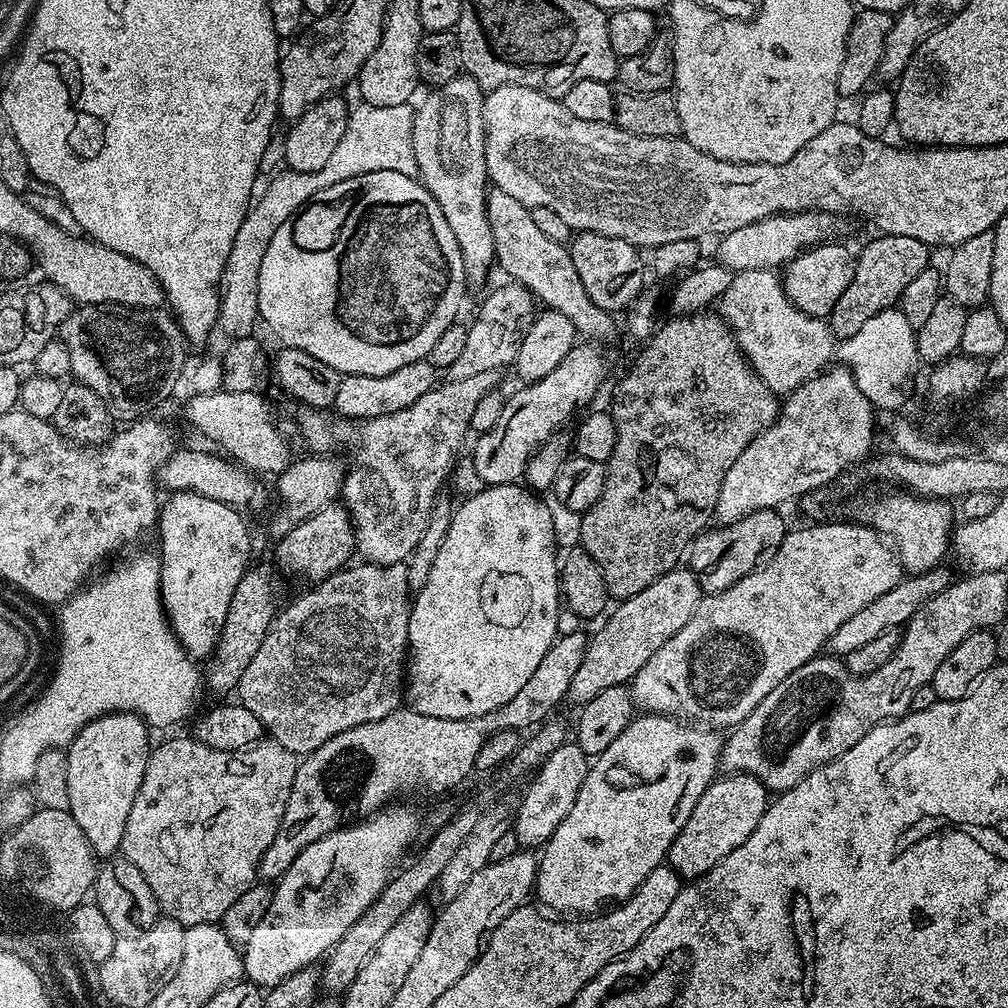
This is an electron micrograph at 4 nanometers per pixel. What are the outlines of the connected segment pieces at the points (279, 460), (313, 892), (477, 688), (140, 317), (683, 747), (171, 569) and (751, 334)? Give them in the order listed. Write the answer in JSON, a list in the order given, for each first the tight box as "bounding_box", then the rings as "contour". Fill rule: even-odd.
[{"bounding_box":[183,391,291,475],"contour":[[[259,391],[218,392],[194,396],[183,405],[187,420],[208,439],[218,444],[231,459],[249,471],[277,475],[291,463],[290,444],[276,427],[274,414]]]},{"bounding_box":[242,807,420,990],"contour":[[[396,807],[381,810],[366,820],[353,822],[339,828],[337,832],[326,834],[318,842],[306,846],[306,850],[302,850],[298,858],[294,858],[286,874],[275,885],[270,910],[266,910],[262,922],[254,926],[254,934],[250,934],[250,938],[242,946],[247,983],[267,990],[290,978],[290,974],[313,967],[328,955],[329,950],[342,938],[342,934],[346,934],[346,930],[350,930],[350,926],[354,926],[354,922],[358,922],[365,910],[383,894],[397,867],[396,856],[402,855],[411,846],[412,839],[420,828],[410,809]]]},{"bounding_box":[406,482,562,718],"contour":[[[520,482],[494,484],[484,486],[480,492],[463,499],[462,504],[455,505],[450,530],[446,530],[446,538],[442,538],[442,546],[438,546],[438,558],[434,558],[434,566],[430,566],[426,582],[415,593],[408,613],[410,663],[406,668],[406,700],[412,711],[418,714],[430,714],[430,718],[474,718],[478,714],[490,714],[490,710],[506,706],[506,702],[510,702],[510,698],[514,698],[514,694],[522,690],[523,684],[530,679],[530,674],[538,670],[538,662],[546,658],[546,650],[550,650],[550,646],[556,641],[560,628],[559,614],[562,609],[558,545],[550,510],[545,501],[536,496],[539,495]]]},{"bounding_box":[62,304,190,422],"contour":[[[82,304],[68,317],[62,329],[66,350],[70,350],[71,375],[75,383],[90,386],[108,402],[108,412],[117,421],[131,422],[147,417],[151,408],[168,400],[182,366],[190,357],[190,345],[184,339],[180,323],[167,307],[127,308],[117,304]]]},{"bounding_box":[534,714,722,914],"contour":[[[640,714],[631,720],[626,730],[622,730],[622,734],[618,734],[618,738],[614,738],[614,742],[610,742],[610,746],[606,746],[606,750],[602,750],[602,754],[591,761],[586,782],[582,782],[582,790],[578,790],[578,798],[574,798],[570,814],[562,818],[558,830],[554,830],[554,834],[539,853],[534,885],[535,899],[540,899],[545,904],[543,905],[545,909],[553,908],[548,910],[556,914],[596,914],[605,905],[612,906],[617,902],[629,900],[638,890],[638,886],[646,882],[646,874],[650,874],[658,865],[665,863],[674,838],[678,838],[682,826],[686,826],[686,818],[690,818],[694,806],[698,806],[698,798],[702,798],[702,794],[712,785],[713,780],[717,779],[718,769],[721,767],[722,740],[716,736],[719,735],[707,726],[689,726],[685,721],[677,720],[675,716]]]},{"bounding_box":[158,492,253,658],"contour":[[[173,492],[167,498],[169,500],[163,501],[158,521],[161,540],[160,548],[158,547],[160,597],[172,625],[172,633],[180,639],[180,645],[193,658],[208,658],[220,641],[220,631],[226,622],[226,612],[230,610],[234,590],[238,590],[238,582],[253,559],[252,536],[244,521],[247,519],[235,508],[214,502],[214,498],[206,498],[197,492]]]},{"bounding_box":[718,268,838,394],"contour":[[[759,268],[735,273],[730,286],[726,286],[726,290],[720,295],[718,315],[732,329],[736,345],[752,365],[753,370],[762,378],[762,382],[770,386],[772,392],[777,394],[793,392],[798,386],[820,375],[833,363],[838,341],[832,335],[832,328],[828,325],[827,319],[811,316],[796,306],[787,296],[781,277],[775,271]]]}]

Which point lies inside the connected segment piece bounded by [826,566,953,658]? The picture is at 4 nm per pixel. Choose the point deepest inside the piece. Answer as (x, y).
(891, 610)

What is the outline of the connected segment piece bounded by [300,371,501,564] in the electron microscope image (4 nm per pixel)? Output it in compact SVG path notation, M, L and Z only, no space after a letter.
M499 371L483 372L461 380L449 379L448 384L437 383L414 406L382 418L349 422L335 420L319 408L301 411L300 432L313 453L331 453L336 440L360 444L344 474L342 503L356 527L356 552L364 555L361 557L367 563L404 564L412 555L418 538L426 534L432 507L441 495L440 484L447 485L453 475L462 452L460 443L472 426L474 406L499 385L500 376Z

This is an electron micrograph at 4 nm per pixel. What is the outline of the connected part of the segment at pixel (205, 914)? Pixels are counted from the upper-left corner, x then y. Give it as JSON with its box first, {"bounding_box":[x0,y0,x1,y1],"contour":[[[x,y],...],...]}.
{"bounding_box":[120,736,298,928],"contour":[[[180,736],[177,740],[168,740],[151,749],[146,762],[146,774],[142,774],[142,786],[138,786],[138,794],[134,794],[134,806],[130,806],[130,814],[126,818],[126,830],[122,834],[120,852],[123,859],[129,860],[138,870],[142,870],[142,878],[150,886],[156,899],[156,905],[169,920],[177,920],[185,928],[199,924],[214,924],[223,921],[226,910],[230,910],[233,902],[238,902],[246,890],[257,883],[262,854],[266,854],[270,842],[274,842],[274,834],[278,834],[278,822],[282,822],[282,814],[286,814],[286,802],[290,802],[290,790],[294,786],[294,774],[298,758],[290,750],[275,742],[253,744],[251,748],[239,752],[223,752],[206,746],[195,738]]]}

